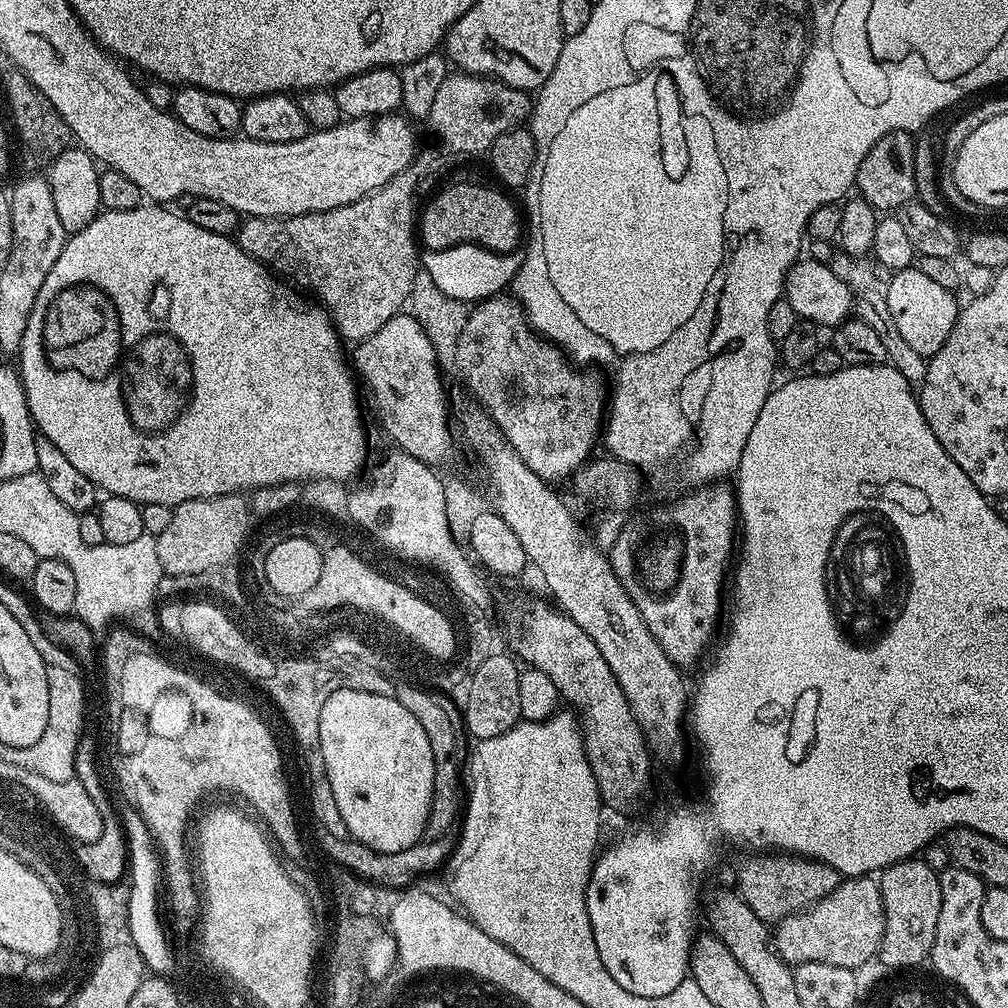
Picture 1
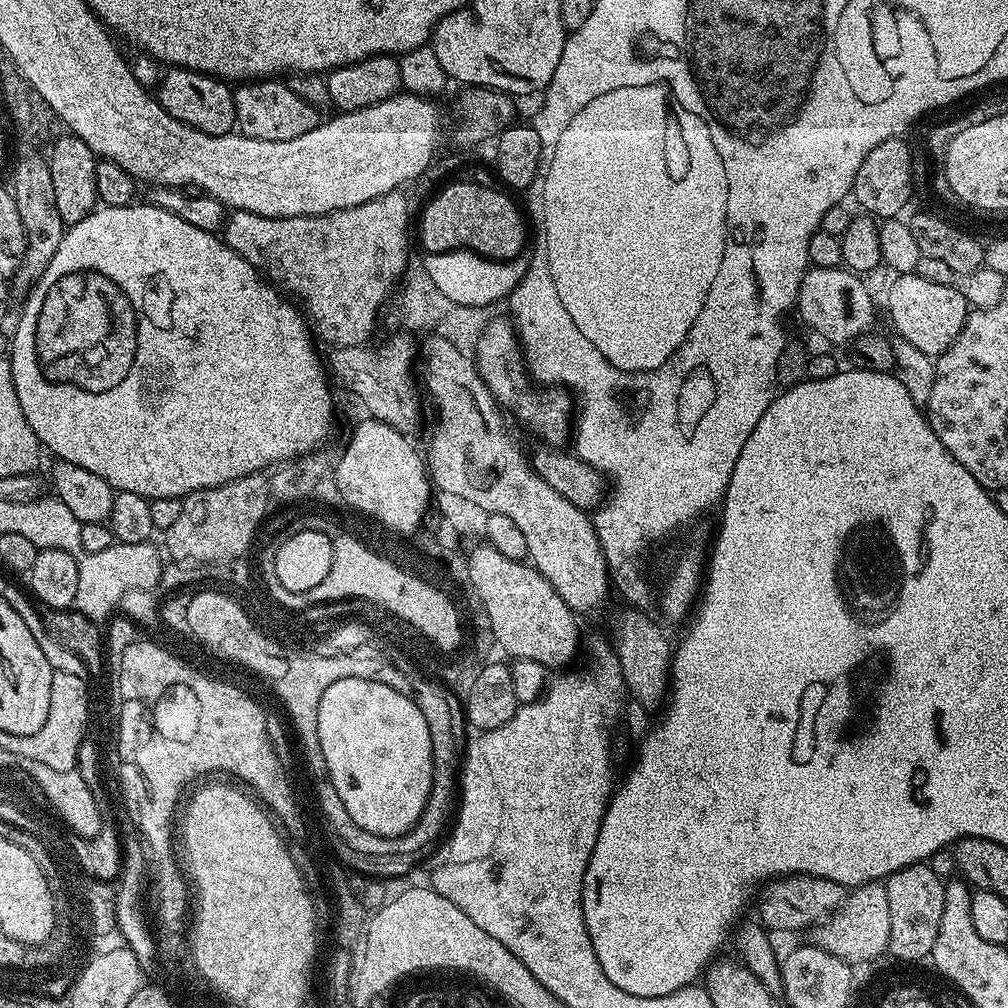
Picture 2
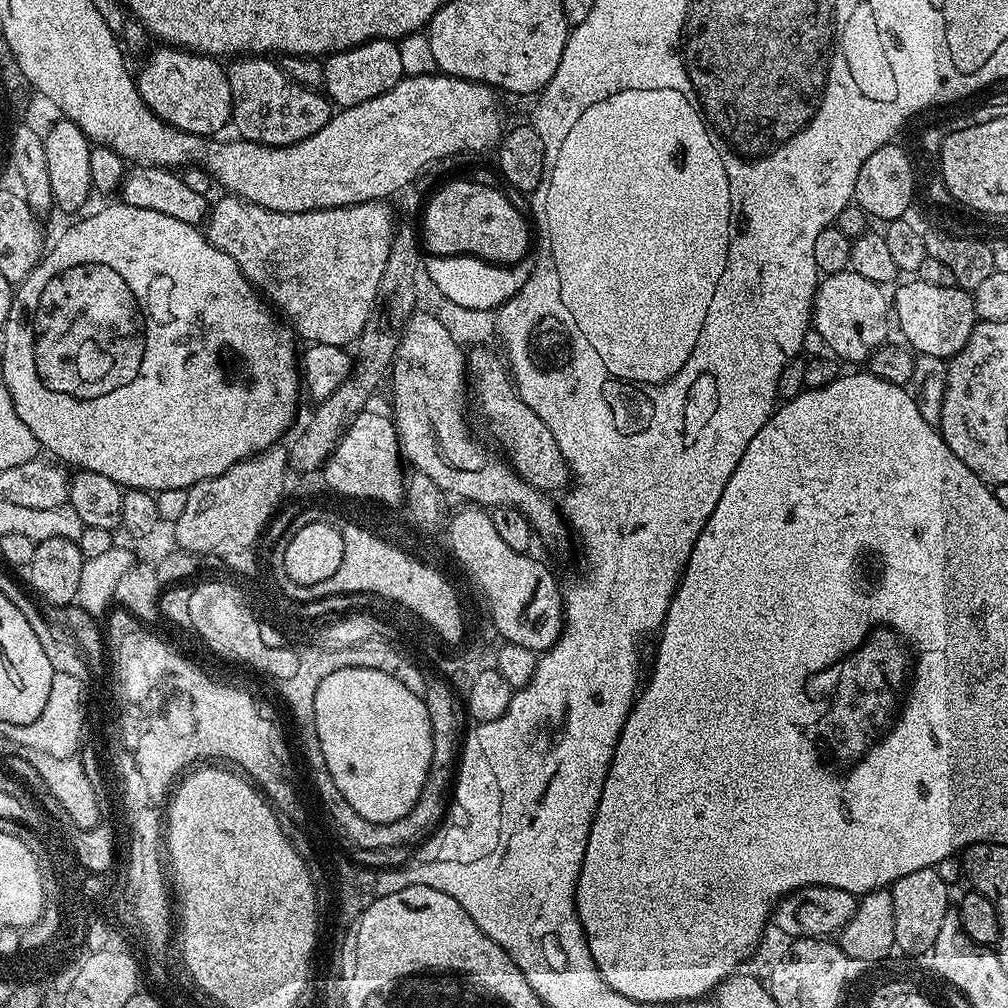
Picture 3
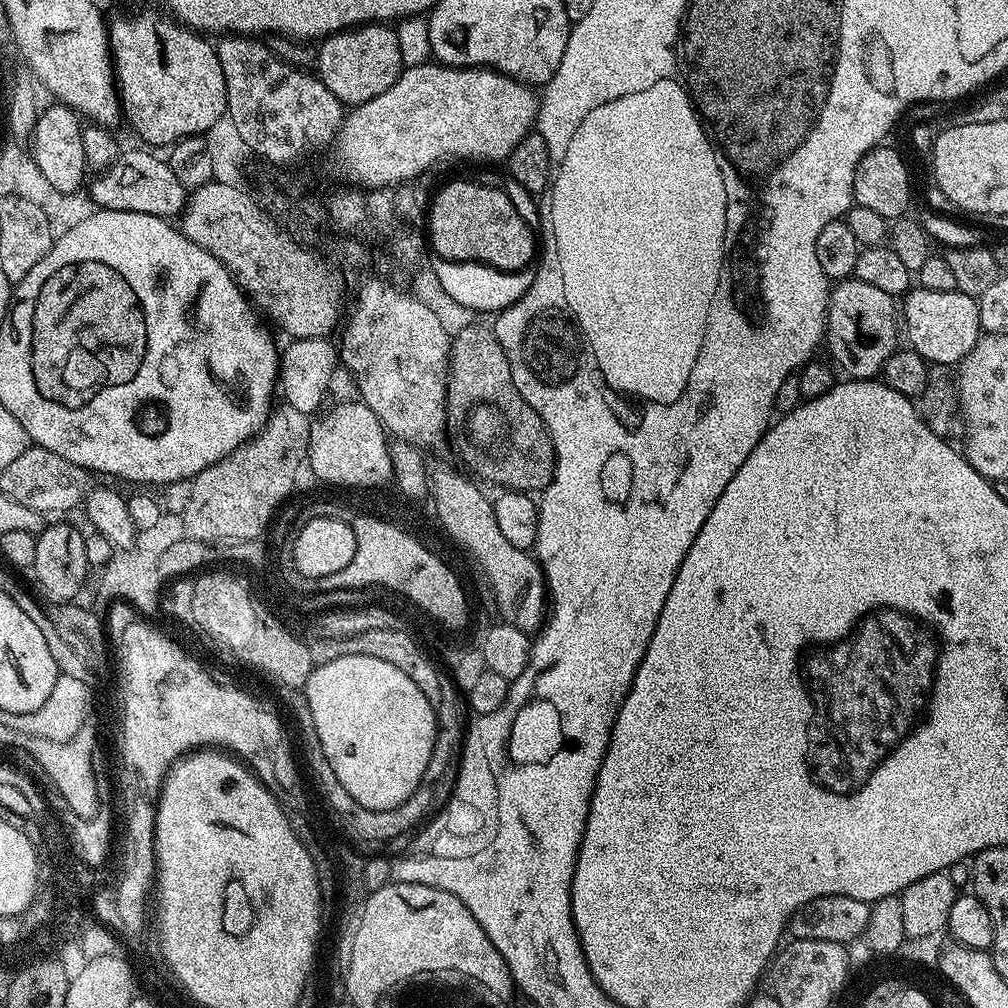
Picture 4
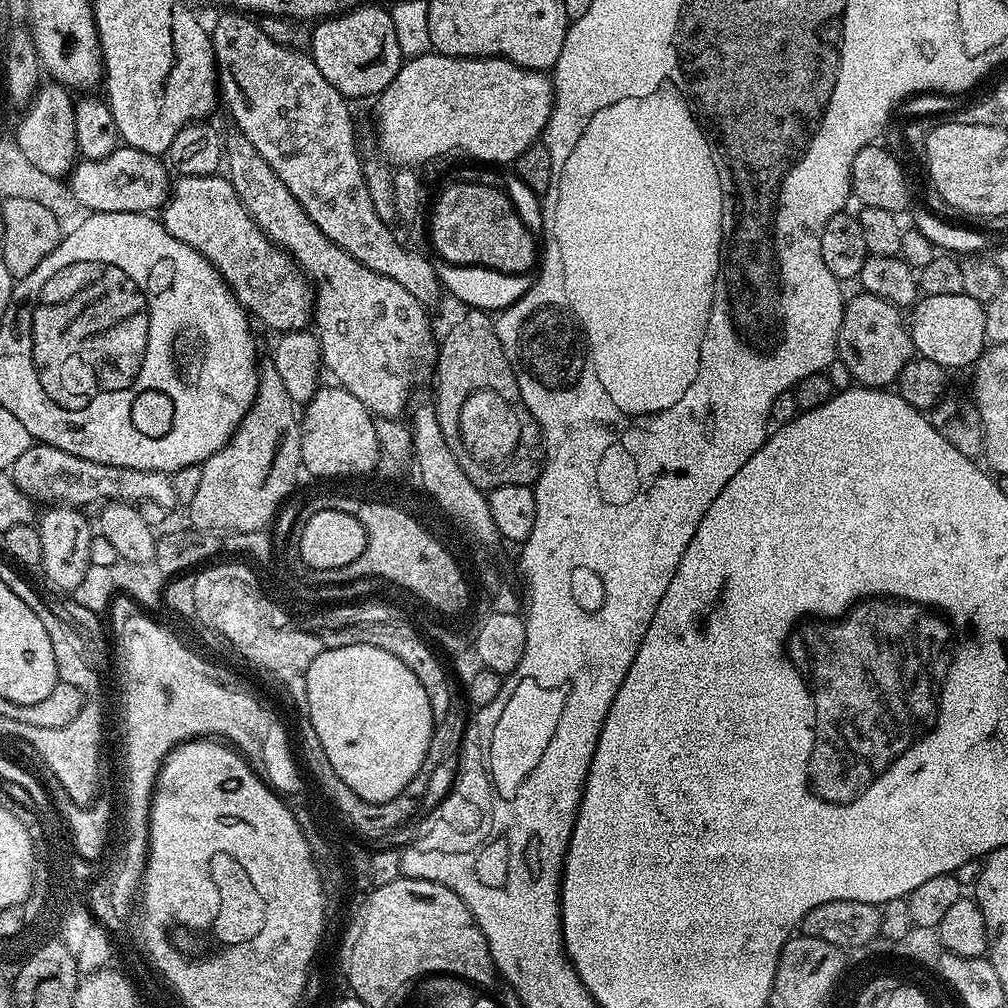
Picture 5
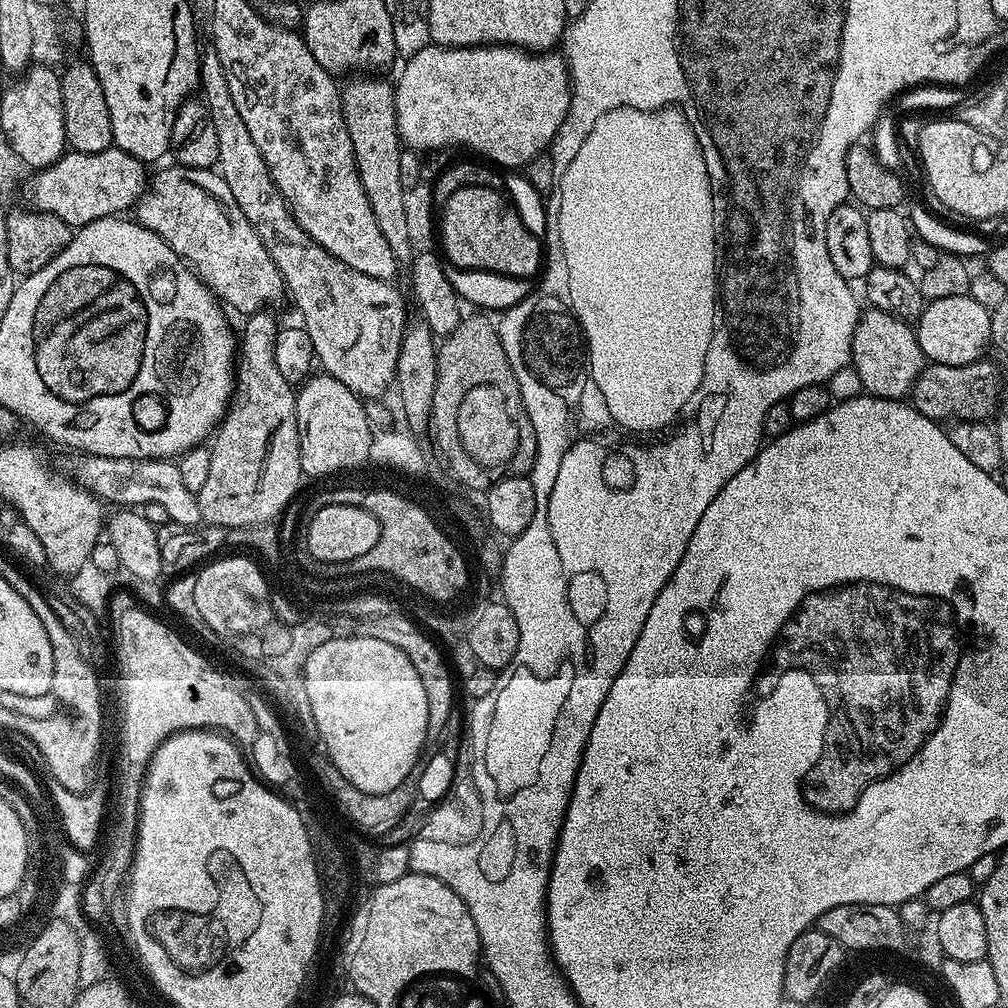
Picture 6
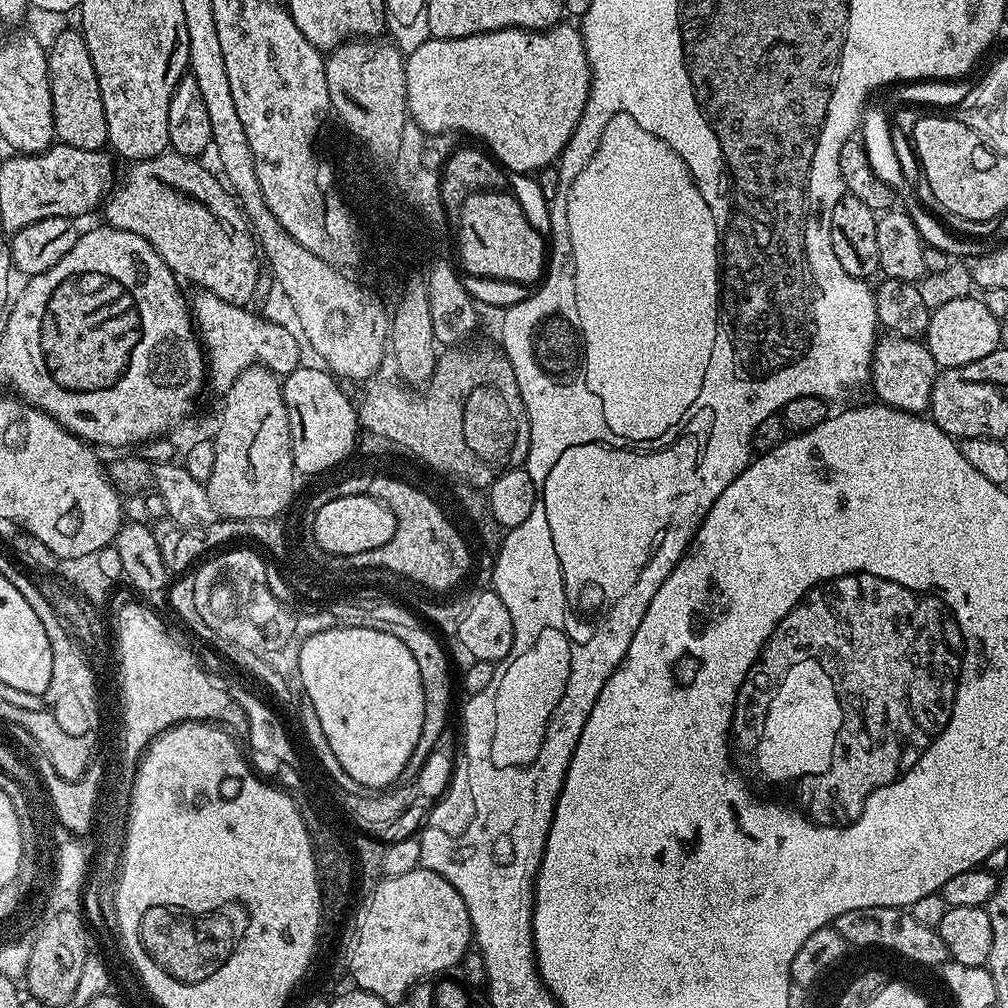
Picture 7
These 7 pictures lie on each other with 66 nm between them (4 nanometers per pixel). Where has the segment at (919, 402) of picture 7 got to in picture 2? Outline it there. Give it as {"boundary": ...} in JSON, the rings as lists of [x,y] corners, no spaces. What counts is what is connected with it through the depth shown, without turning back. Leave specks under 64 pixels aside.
{"boundary":[[[843,266],[830,269],[809,267],[800,287],[798,313],[801,322],[832,344],[851,345],[853,340],[873,327],[872,319],[876,316],[872,296],[860,280],[863,279],[857,273],[849,272]]]}

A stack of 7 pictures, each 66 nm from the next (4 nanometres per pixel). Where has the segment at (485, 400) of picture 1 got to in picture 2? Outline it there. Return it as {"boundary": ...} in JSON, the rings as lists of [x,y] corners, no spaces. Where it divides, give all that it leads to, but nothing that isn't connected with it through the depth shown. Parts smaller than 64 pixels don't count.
{"boundary":[[[497,318],[486,325],[476,342],[474,359],[482,382],[505,413],[513,412],[537,436],[537,441],[545,445],[564,446],[567,440],[569,443],[574,428],[574,397],[559,386],[548,386],[543,390],[534,387],[534,381],[524,366],[520,337],[516,335],[511,319]]]}

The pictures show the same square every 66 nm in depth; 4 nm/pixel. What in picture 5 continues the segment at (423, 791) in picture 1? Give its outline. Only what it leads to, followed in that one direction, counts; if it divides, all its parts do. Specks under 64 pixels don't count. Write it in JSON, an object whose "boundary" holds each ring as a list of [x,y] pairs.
{"boundary":[[[372,643],[347,644],[321,650],[314,662],[310,662],[305,682],[310,722],[318,734],[327,767],[334,770],[343,787],[349,793],[352,791],[355,799],[375,804],[398,798],[418,775],[434,727],[430,698],[426,698],[426,690],[422,690],[422,682],[414,678],[414,670],[410,670],[402,658],[394,658],[394,654]]]}

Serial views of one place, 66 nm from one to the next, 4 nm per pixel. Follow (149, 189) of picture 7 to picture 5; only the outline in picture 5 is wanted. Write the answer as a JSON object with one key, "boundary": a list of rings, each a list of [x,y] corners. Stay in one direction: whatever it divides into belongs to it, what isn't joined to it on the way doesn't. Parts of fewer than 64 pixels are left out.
{"boundary":[[[223,175],[179,177],[171,185],[168,202],[162,209],[162,223],[171,236],[178,238],[178,242],[186,242],[186,246],[205,256],[218,269],[220,277],[228,283],[228,288],[245,312],[255,319],[257,316],[266,327],[273,328],[276,334],[298,332],[313,323],[314,300],[310,295],[309,281],[302,275],[292,257],[256,225],[246,206],[242,206],[234,186]]]}

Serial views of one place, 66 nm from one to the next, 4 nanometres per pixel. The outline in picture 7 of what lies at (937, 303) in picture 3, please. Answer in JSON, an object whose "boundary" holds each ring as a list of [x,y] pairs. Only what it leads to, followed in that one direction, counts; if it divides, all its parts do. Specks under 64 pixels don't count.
{"boundary":[[[975,295],[957,298],[954,302],[946,302],[946,306],[931,309],[926,343],[937,369],[966,366],[978,362],[978,358],[986,358],[986,354],[994,354],[994,350],[1001,347],[1000,321],[1001,317],[990,314],[983,299]]]}

